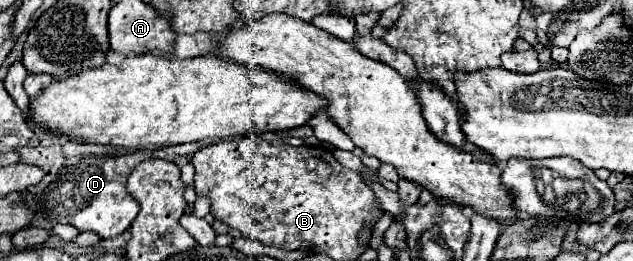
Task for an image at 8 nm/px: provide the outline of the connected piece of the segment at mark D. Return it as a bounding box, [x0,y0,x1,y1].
[40,142,205,239]

